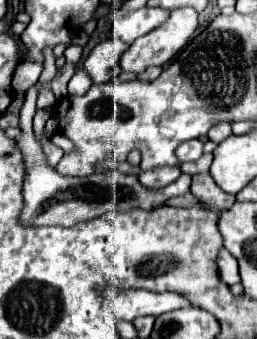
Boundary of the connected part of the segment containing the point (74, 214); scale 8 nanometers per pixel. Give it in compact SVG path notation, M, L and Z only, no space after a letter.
M37 82L25 95L25 103L21 107L19 113L19 127L21 127L21 137L17 143L21 147L25 165L25 178L23 182L22 194L24 197L24 206L20 214L20 222L22 225L61 225L61 227L73 227L79 221L89 221L93 217L99 217L107 211L113 209L155 209L161 207L169 197L173 195L181 195L189 191L191 185L191 175L181 173L177 181L173 181L171 185L167 185L161 191L149 191L145 189L137 175L121 173L115 169L109 171L101 171L101 173L91 173L87 177L71 177L71 175L61 175L55 167L51 167L43 155L43 149L33 133L33 115L37 111L35 101L39 95L39 87L41 83Z

